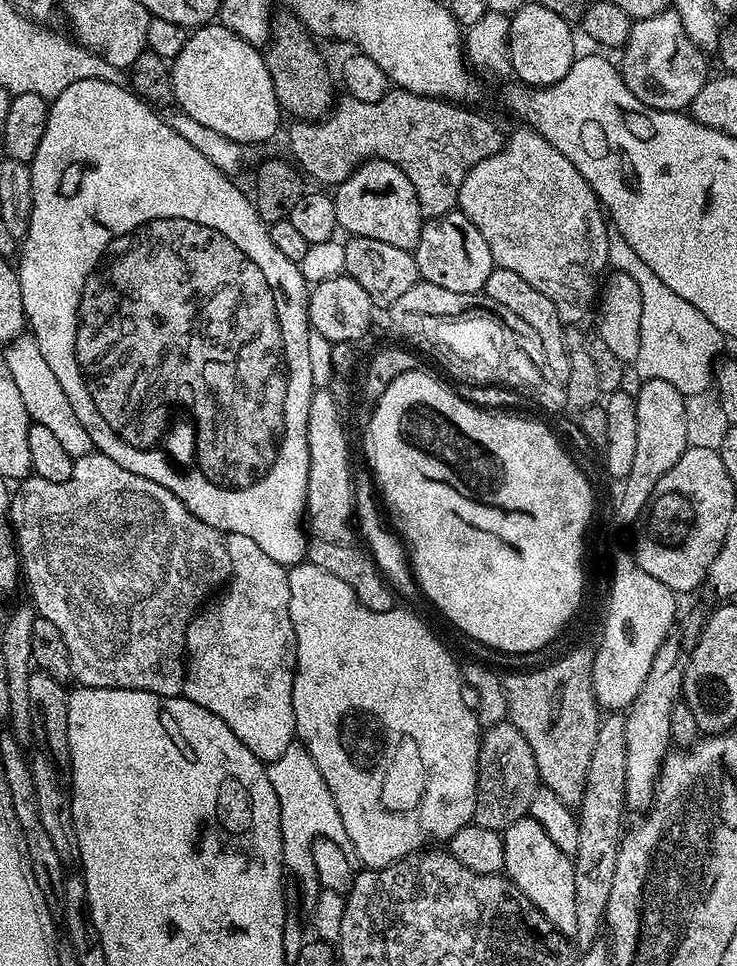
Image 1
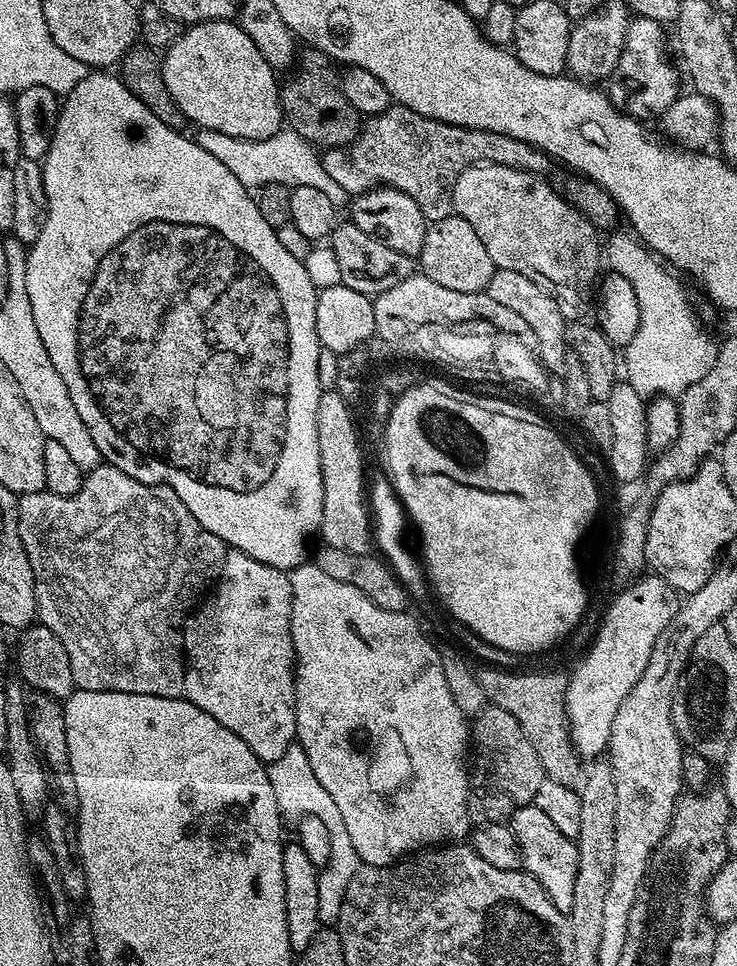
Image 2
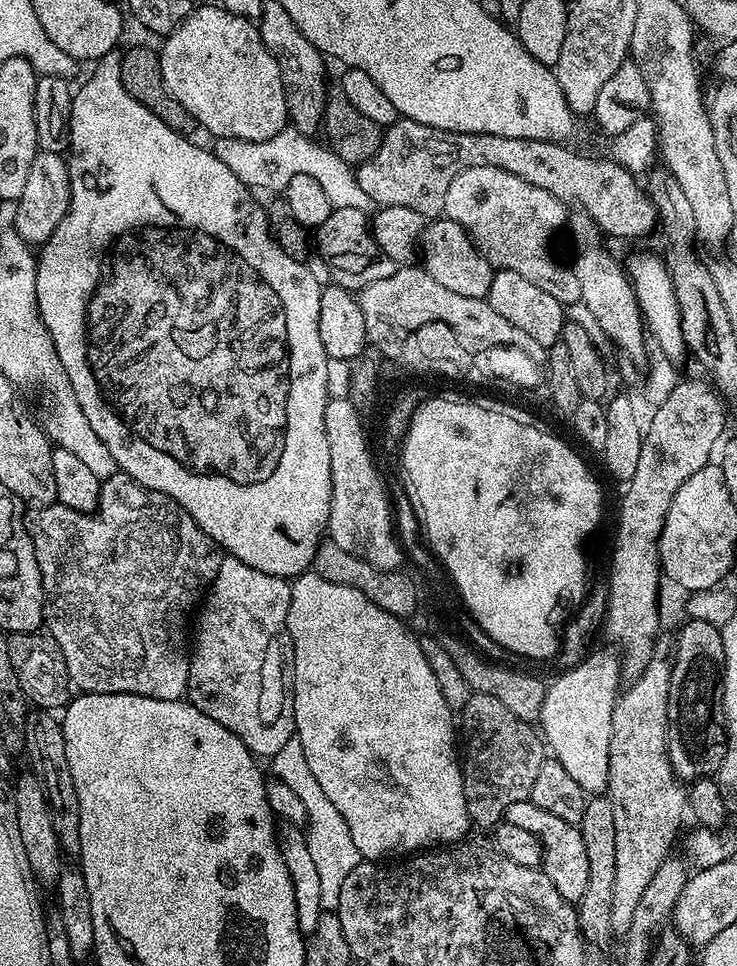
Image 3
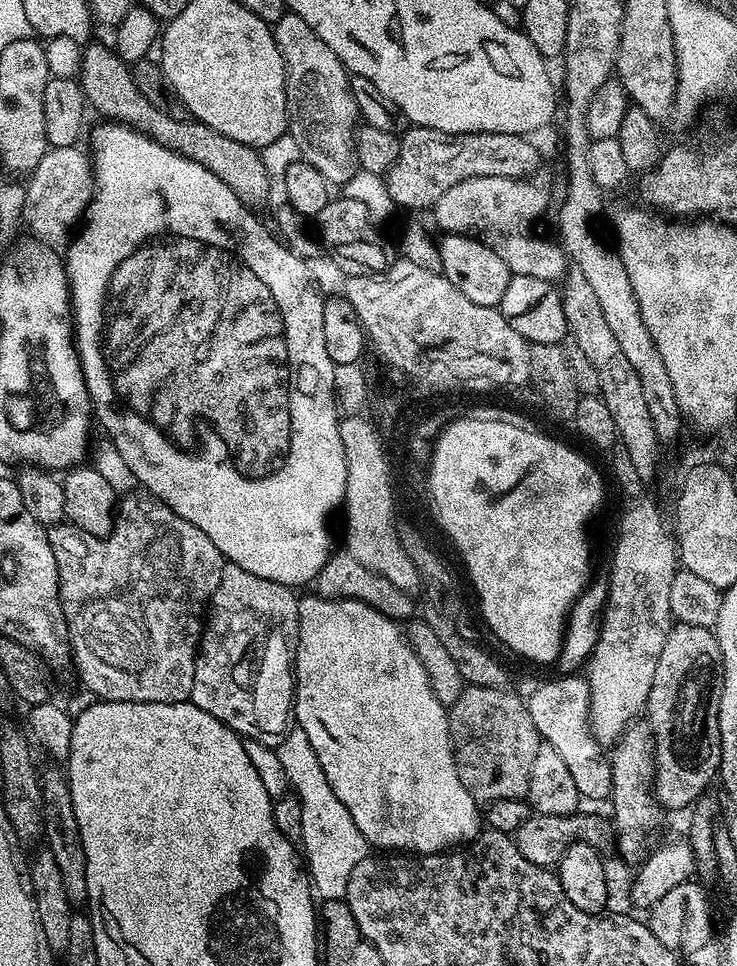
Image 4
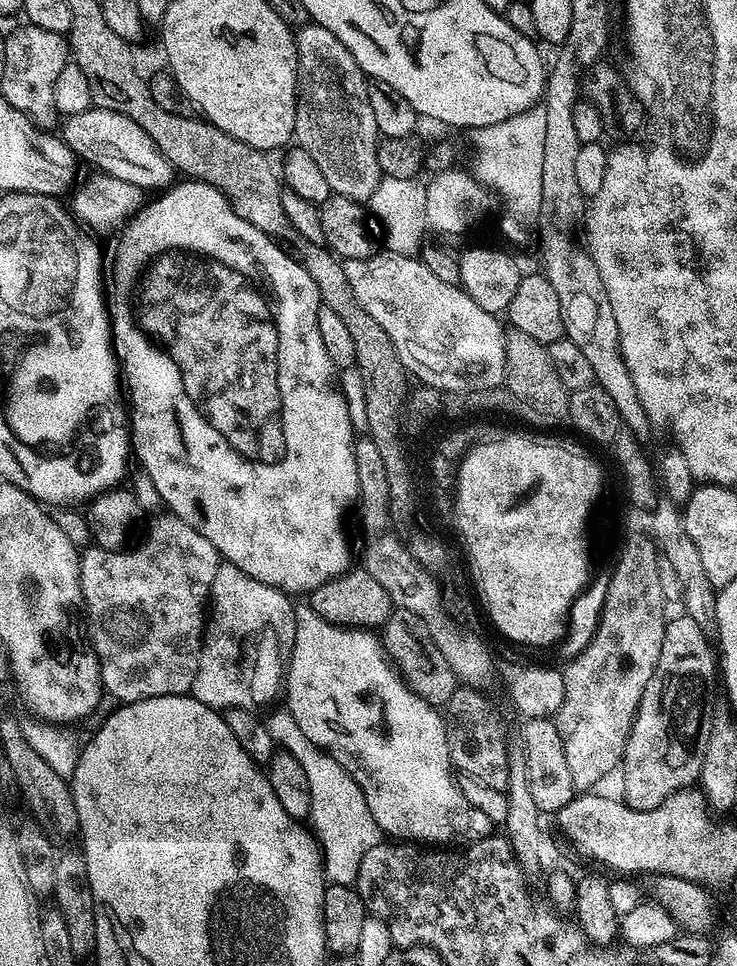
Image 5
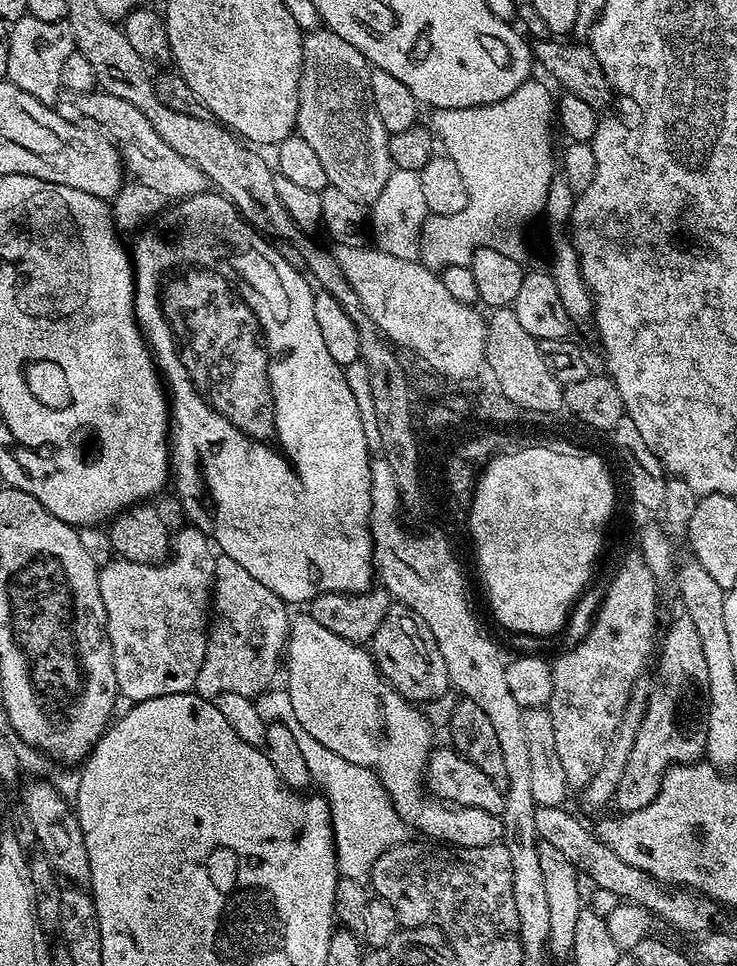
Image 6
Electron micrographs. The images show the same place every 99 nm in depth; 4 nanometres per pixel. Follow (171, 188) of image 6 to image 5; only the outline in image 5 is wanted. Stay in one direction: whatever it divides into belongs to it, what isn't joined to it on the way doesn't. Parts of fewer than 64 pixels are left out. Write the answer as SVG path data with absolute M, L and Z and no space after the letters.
M93 106L82 114L67 117L64 124L62 139L68 149L83 163L85 160L86 163L93 164L96 167L93 169L99 170L103 175L130 182L141 190L162 190L173 183L172 163L160 153L158 146L154 146L154 142L142 130L142 126L138 126L124 114Z

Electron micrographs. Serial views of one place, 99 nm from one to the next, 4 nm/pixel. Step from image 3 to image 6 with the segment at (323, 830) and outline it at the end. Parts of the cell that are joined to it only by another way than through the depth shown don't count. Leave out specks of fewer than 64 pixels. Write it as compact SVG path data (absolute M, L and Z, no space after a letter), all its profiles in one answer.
M280 698L280 700L270 701L268 708L266 707L266 716L269 721L284 724L286 730L290 730L290 734L294 734L294 743L297 744L302 758L306 758L306 766L312 775L312 784L321 788L317 789L322 793L324 801L328 803L330 818L332 819L332 841L336 847L337 873L346 878L354 878L361 882L367 881L371 877L374 862L378 862L380 855L393 848L395 844L405 843L409 839L408 835L410 835L404 821L400 819L400 815L394 810L386 790L380 785L379 778L376 777L371 768L354 766L354 762L346 762L346 758L334 754L334 750L326 750L326 746L322 746L322 742L315 740L302 727L302 722L298 722L298 718L294 718L294 706L290 706L288 699Z

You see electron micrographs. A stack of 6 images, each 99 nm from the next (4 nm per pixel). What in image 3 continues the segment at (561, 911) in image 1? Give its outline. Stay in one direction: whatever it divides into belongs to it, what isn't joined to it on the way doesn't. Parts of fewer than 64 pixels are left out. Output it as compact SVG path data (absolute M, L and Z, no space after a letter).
M529 799L515 802L506 809L503 819L507 823L519 826L521 830L530 830L540 839L540 845L544 847L542 871L548 875L550 882L554 882L554 890L558 890L564 900L579 902L586 894L586 882L590 875L586 846L582 843L579 827L549 814L547 810L542 810L542 806L534 806L534 802Z

